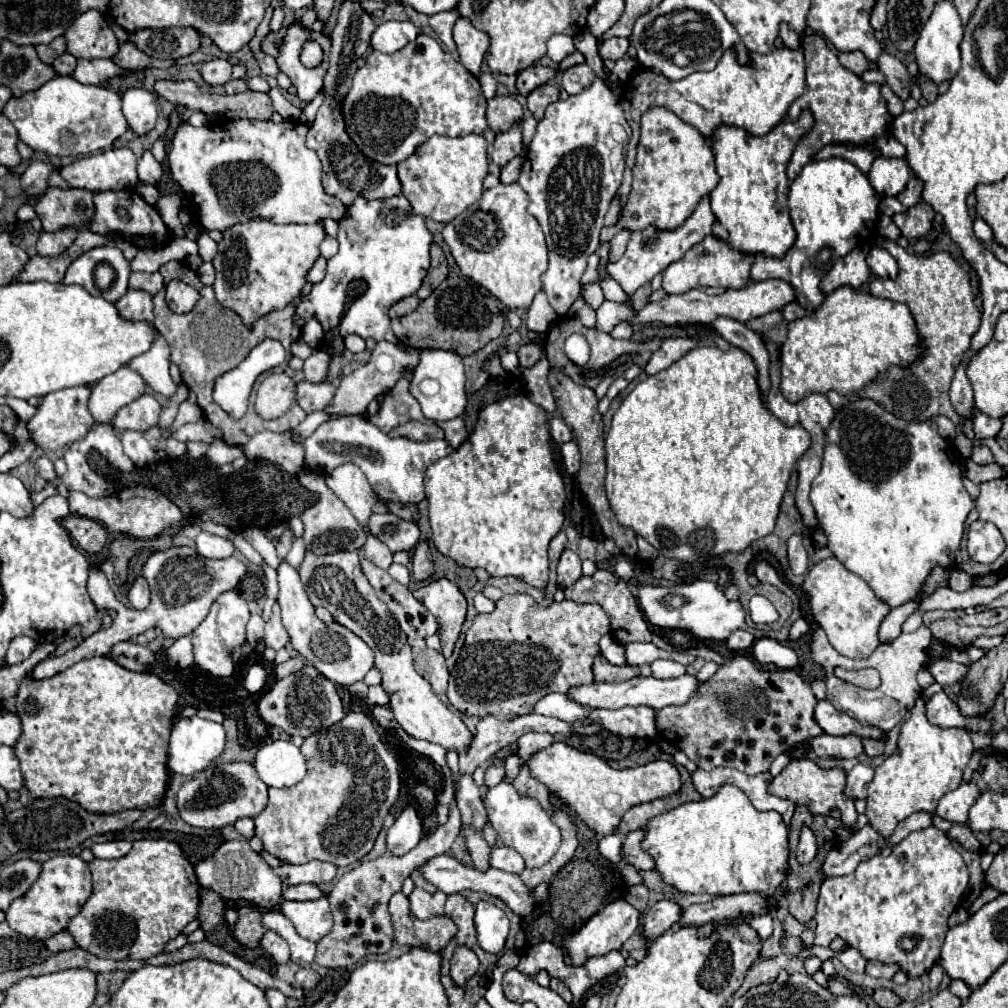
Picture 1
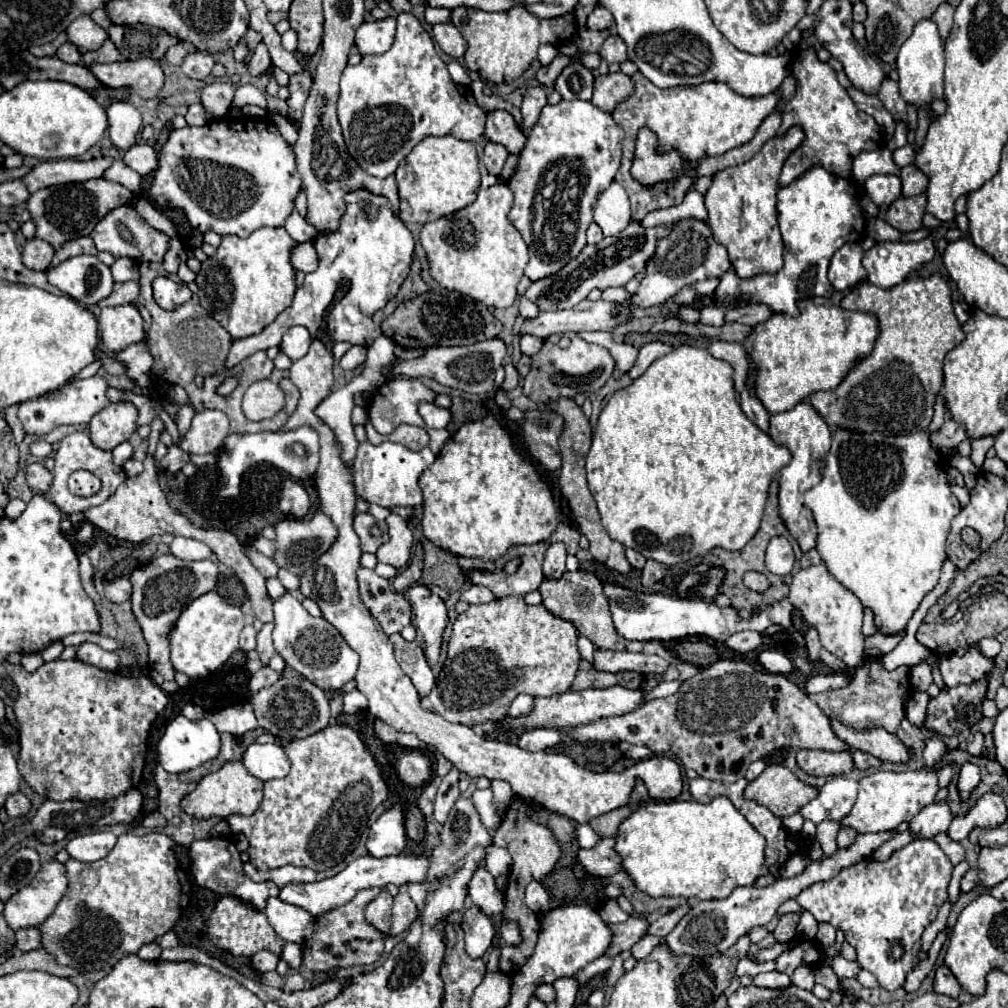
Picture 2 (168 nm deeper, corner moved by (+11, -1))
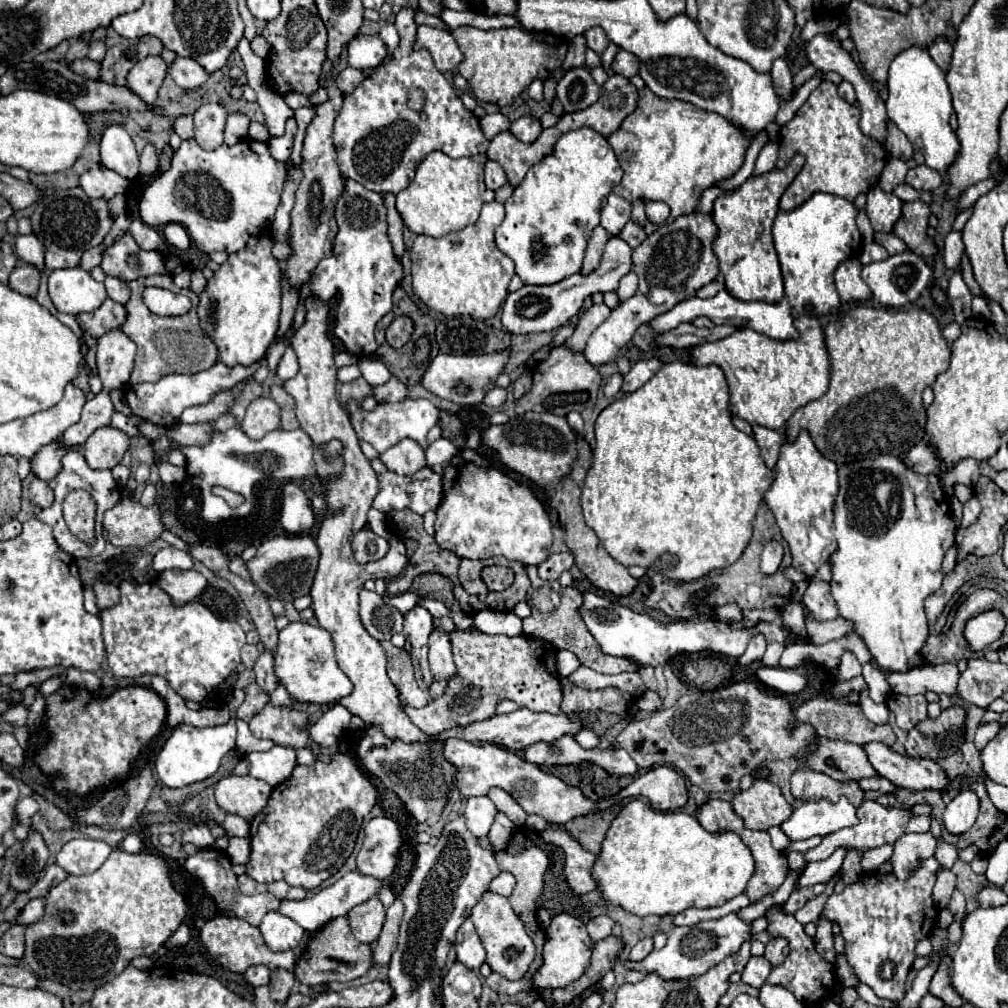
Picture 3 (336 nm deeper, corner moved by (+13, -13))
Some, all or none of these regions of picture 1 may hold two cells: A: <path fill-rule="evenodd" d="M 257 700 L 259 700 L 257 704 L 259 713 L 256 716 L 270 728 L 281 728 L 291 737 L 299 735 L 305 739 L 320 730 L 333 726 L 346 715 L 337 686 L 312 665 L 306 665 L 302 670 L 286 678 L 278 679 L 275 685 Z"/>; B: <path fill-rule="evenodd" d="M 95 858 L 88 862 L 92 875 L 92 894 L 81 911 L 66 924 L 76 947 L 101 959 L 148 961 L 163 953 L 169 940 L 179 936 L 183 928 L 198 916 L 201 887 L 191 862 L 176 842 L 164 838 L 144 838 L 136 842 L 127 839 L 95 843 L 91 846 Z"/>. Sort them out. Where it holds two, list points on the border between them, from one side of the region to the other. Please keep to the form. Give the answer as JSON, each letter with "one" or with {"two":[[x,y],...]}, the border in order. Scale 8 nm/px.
{"A":"one","B":{"two":[[132,842],[126,854],[121,857],[111,859],[95,858]]}}

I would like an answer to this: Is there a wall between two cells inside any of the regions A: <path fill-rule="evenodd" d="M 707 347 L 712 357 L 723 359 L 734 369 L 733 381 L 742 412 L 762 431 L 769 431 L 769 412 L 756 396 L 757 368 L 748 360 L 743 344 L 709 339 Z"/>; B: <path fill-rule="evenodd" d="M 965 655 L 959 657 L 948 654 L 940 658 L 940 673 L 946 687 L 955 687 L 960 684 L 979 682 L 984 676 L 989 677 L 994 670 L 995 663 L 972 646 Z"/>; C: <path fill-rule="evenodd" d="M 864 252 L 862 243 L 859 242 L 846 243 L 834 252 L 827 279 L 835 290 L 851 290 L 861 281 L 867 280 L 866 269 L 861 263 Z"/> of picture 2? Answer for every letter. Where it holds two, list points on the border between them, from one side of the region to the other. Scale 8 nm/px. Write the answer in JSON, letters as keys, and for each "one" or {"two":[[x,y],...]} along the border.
{"A":{"two":[[749,360],[745,383],[743,389],[738,394]]},"B":"one","C":"one"}

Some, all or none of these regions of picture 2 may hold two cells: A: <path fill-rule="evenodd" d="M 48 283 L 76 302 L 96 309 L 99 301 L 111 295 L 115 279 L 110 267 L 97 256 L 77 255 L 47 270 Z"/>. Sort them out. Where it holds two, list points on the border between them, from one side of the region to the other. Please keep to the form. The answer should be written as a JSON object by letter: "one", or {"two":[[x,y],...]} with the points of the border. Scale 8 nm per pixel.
{"A":"one"}

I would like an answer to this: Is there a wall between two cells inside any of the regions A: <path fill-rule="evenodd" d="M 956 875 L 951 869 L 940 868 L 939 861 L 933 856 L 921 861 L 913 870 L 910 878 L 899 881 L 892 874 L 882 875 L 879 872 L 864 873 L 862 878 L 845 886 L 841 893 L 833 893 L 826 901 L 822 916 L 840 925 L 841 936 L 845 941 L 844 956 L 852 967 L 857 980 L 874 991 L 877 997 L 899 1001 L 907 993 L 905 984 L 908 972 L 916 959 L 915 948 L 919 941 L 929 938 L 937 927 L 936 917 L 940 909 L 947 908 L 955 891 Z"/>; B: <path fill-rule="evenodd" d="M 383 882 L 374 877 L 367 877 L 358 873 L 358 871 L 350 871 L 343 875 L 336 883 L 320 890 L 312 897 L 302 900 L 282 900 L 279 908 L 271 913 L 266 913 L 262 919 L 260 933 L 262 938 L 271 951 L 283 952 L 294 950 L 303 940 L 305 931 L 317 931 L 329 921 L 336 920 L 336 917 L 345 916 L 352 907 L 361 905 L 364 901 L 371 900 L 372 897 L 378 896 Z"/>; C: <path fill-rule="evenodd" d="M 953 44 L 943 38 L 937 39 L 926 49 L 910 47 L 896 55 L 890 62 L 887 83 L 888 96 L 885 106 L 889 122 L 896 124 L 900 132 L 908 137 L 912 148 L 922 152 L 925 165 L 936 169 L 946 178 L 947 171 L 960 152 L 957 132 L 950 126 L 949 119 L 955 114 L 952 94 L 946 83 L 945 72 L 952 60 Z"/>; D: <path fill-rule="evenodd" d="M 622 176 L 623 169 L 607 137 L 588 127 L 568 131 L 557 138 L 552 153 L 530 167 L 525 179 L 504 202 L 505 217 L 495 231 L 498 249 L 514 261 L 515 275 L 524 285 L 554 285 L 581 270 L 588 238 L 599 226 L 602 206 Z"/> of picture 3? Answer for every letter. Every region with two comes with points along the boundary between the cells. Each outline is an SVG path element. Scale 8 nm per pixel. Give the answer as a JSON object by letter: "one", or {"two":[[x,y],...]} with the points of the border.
{"A":{"two":[[941,868],[935,876],[931,892],[932,901],[938,910]]},"B":{"two":[[276,910],[295,920],[305,930]]},"C":{"two":[[927,50],[927,54],[944,72]]},"D":"one"}

